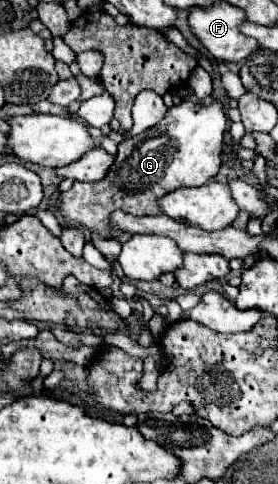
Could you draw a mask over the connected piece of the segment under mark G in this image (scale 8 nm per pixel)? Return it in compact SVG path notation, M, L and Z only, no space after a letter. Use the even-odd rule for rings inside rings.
M186 100L172 106L156 128L118 144L118 154L104 180L74 182L70 190L62 192L56 212L64 218L66 226L86 226L102 238L124 238L122 230L112 228L110 214L122 210L132 216L158 216L162 214L158 206L160 196L182 186L202 186L212 180L222 164L222 134L226 126L222 102L196 108L194 100Z

